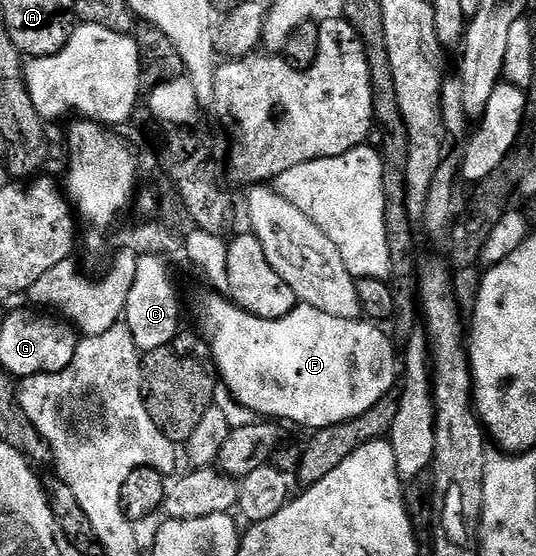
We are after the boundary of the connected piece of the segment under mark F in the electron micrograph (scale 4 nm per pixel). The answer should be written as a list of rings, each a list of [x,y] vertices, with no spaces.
[[[207,291],[198,293],[192,300],[192,312],[200,323],[198,332],[208,344],[212,343],[212,360],[223,387],[257,417],[313,424],[311,427],[316,430],[329,428],[366,414],[366,410],[391,393],[388,391],[392,387],[397,387],[398,352],[396,356],[397,349],[389,333],[380,329],[383,327],[364,318],[334,318],[334,314],[322,314],[322,310],[302,303],[297,303],[295,310],[282,318],[263,320],[236,307],[219,291]]]

